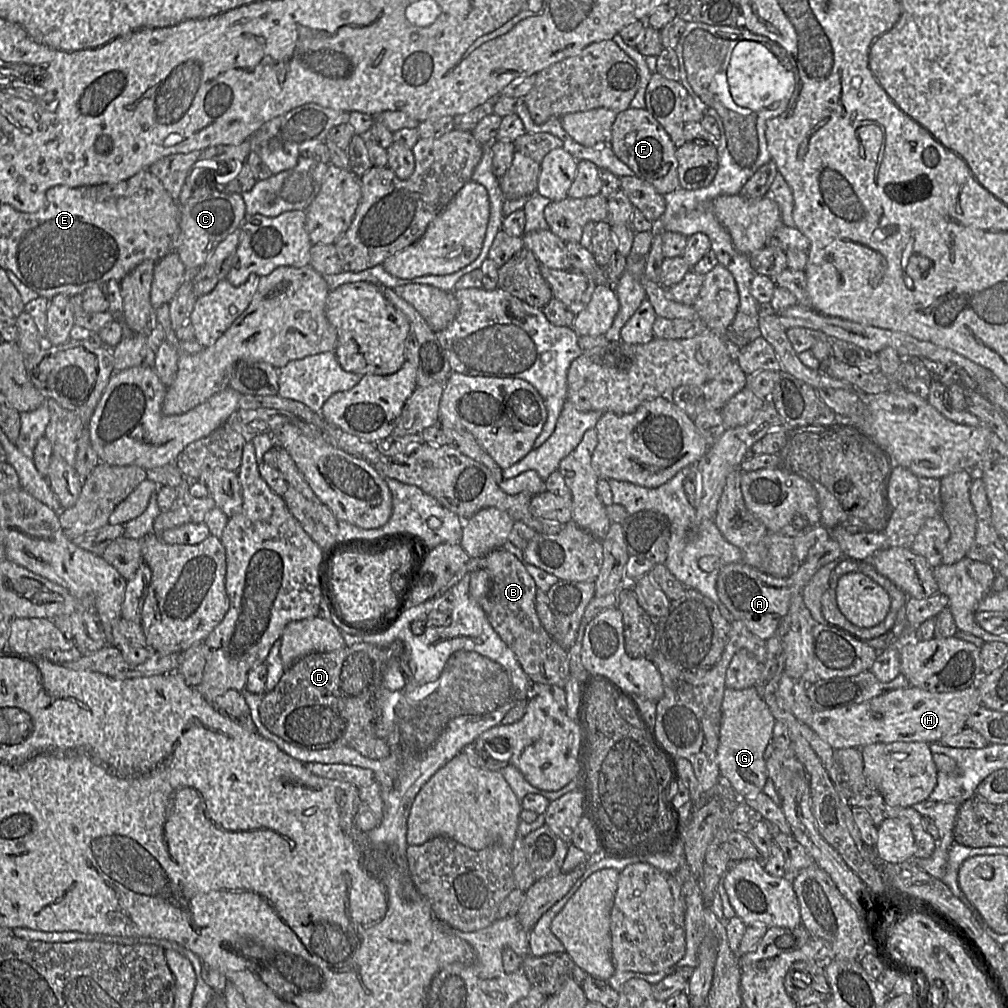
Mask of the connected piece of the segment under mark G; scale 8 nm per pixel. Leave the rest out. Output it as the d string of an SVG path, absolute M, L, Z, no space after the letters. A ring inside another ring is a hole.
M755 687L726 688L721 706L721 724L717 764L720 777L740 798L749 798L763 792L769 780L765 751L772 740L776 719Z

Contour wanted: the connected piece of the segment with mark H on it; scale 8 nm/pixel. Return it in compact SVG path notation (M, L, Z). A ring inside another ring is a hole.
M916 687L897 689L861 704L813 712L809 727L833 750L856 748L875 743L940 742L945 736L965 728L970 714L979 707L978 689L969 687L948 693L934 693Z

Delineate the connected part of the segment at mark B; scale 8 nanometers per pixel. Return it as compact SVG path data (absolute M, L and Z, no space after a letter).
M501 548L481 558L481 569L489 574L492 581L491 610L486 615L493 629L514 652L531 683L564 689L570 678L567 650L547 633L539 620L535 607L537 586L527 572L526 564L510 550Z

